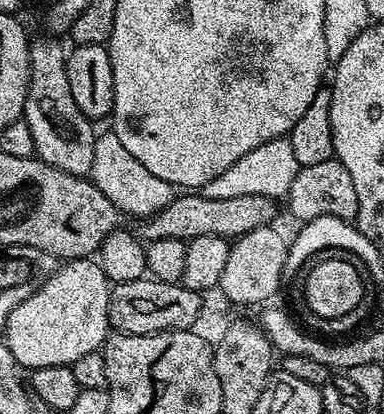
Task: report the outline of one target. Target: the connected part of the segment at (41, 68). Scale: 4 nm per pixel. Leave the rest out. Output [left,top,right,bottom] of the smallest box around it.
[23,33,97,177]

